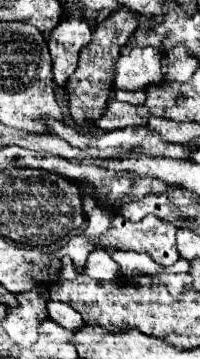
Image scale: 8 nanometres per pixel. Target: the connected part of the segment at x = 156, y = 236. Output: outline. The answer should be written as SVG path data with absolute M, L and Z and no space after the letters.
M115 215L111 229L101 239L101 245L147 253L153 257L153 261L161 265L173 265L179 259L175 235L175 225L169 225L167 221L161 221L153 215L147 215L137 223L131 223L121 215Z

